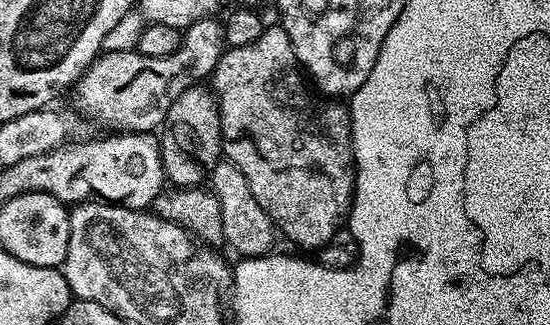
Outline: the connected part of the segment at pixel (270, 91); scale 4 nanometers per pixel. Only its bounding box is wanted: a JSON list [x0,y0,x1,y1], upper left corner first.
[212,23,354,245]

